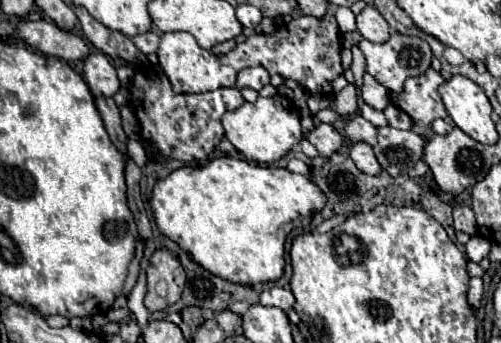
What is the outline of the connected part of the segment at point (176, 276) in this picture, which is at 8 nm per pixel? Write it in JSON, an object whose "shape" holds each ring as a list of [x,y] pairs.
{"shape":[[[158,248],[152,254],[150,264],[146,268],[146,276],[148,292],[144,298],[144,306],[150,312],[166,310],[180,300],[186,284],[186,274],[182,264],[170,250]]]}

